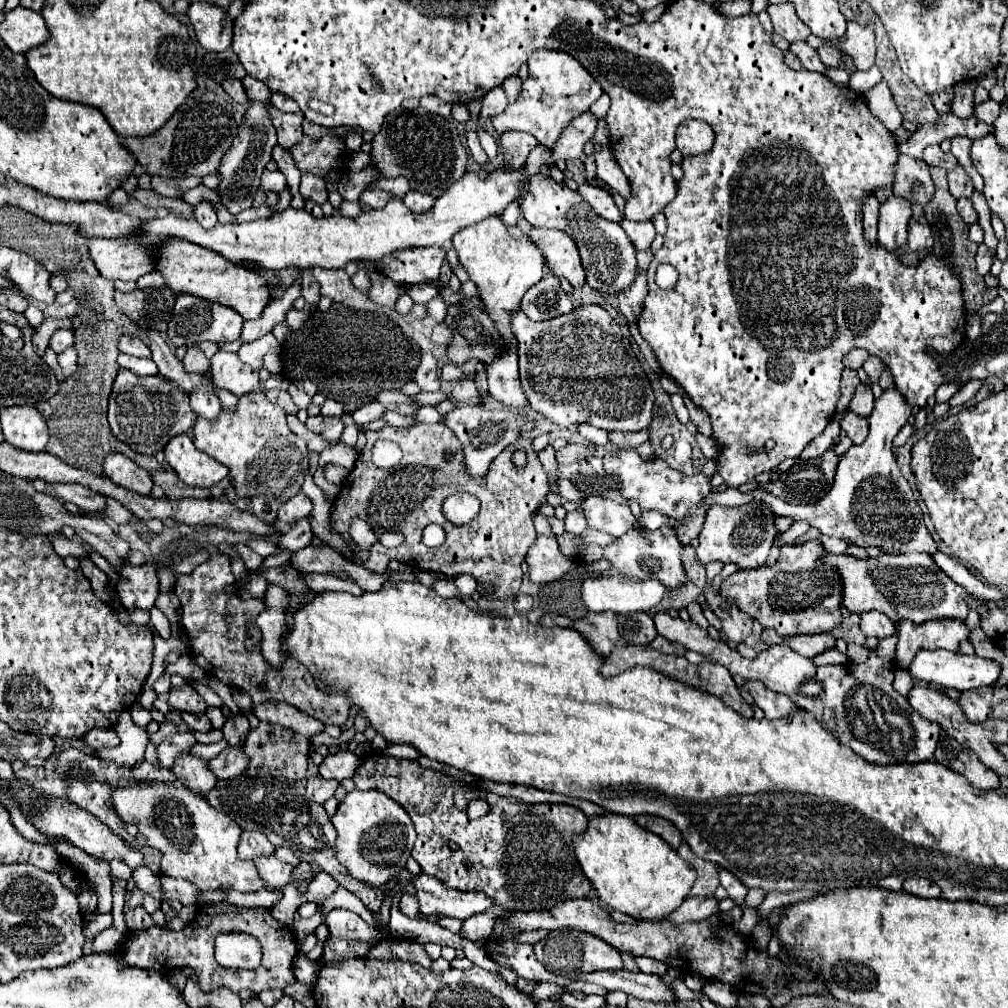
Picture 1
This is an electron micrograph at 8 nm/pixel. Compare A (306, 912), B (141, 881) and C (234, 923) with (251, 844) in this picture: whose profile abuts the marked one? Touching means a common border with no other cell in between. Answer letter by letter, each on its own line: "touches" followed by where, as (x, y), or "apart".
A: apart
B: apart
C: apart

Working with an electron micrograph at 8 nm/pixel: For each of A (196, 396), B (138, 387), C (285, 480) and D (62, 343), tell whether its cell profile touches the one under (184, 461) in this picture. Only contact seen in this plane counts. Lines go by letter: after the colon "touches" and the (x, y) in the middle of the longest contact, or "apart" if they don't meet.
A: apart
B: touches (172, 439)
C: touches (212, 458)
D: apart

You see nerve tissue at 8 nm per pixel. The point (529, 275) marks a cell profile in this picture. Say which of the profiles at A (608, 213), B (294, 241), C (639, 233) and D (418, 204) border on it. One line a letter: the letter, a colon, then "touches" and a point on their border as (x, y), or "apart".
A: apart
B: touches (471, 224)
C: apart
D: apart

